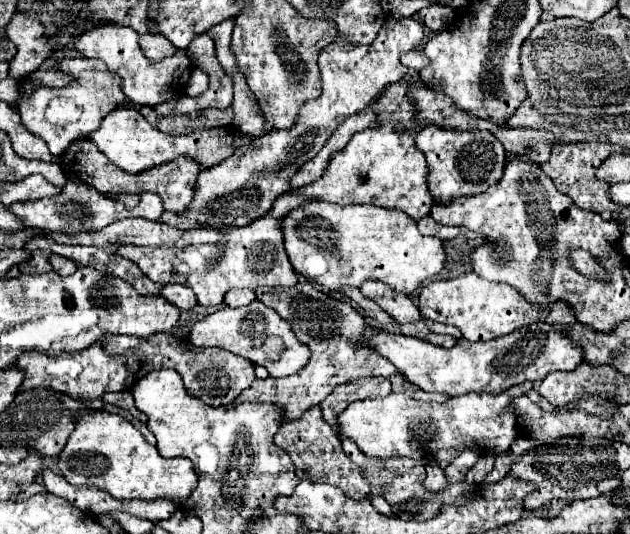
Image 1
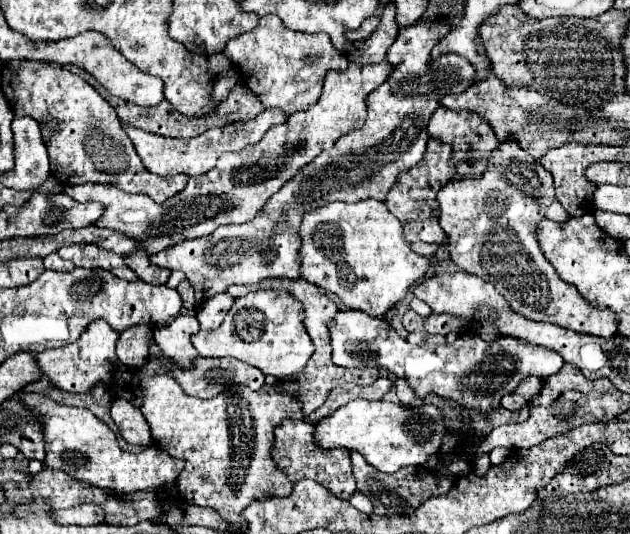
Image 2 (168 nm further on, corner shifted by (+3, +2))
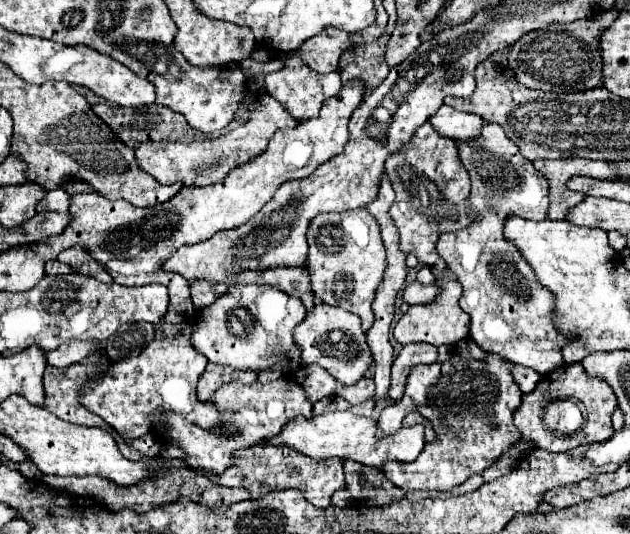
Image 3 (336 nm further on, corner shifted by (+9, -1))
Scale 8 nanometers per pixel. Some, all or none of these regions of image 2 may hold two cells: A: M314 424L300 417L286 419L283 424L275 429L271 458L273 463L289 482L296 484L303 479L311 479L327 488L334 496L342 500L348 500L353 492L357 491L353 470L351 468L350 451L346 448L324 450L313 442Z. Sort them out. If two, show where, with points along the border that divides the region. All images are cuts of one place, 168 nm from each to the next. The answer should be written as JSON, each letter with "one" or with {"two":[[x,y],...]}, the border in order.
{"A":"one"}

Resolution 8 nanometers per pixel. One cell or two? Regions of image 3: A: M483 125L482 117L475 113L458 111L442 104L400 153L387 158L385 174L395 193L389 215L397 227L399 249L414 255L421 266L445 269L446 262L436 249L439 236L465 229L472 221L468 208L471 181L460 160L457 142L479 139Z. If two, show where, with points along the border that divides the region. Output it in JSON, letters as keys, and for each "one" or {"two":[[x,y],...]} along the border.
{"A":{"two":[[426,122],[441,136],[448,137],[456,142]]}}

